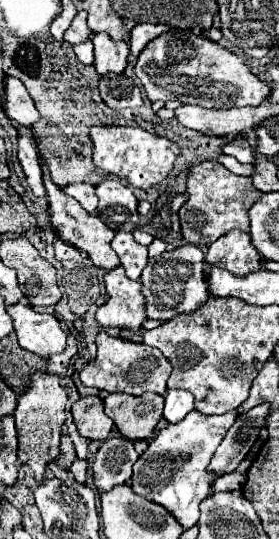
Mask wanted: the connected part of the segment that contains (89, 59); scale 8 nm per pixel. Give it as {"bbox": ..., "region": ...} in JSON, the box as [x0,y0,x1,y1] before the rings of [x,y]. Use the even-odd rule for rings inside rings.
{"bbox":[75,40,93,64],"region":[[[87,40],[83,44],[75,46],[75,54],[83,64],[93,64],[93,42]]]}

